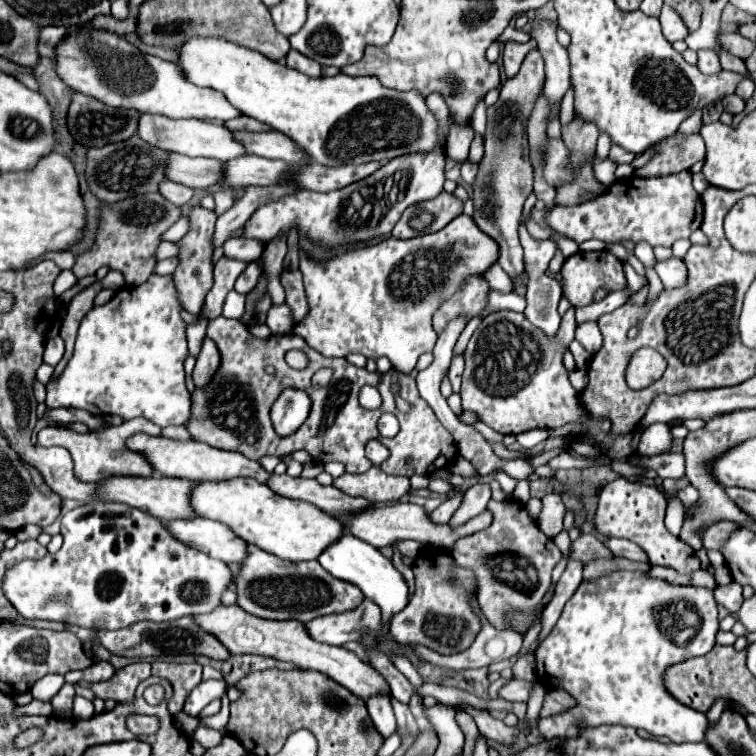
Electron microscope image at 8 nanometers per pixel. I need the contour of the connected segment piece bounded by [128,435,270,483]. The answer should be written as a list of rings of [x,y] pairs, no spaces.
[[[132,435],[128,439],[128,447],[152,459],[154,471],[158,471],[164,477],[178,477],[178,479],[192,479],[192,481],[224,481],[224,479],[234,479],[234,477],[252,477],[260,483],[268,483],[268,477],[270,477],[270,473],[258,461],[248,459],[240,455],[238,451],[214,449],[200,441],[174,441],[166,437]]]

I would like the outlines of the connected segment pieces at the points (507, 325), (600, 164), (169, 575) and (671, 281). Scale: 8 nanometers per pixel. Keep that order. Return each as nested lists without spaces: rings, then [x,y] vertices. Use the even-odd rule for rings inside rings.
[[[574,307],[562,317],[560,335],[556,335],[556,339],[548,339],[544,331],[536,331],[536,327],[528,323],[524,313],[514,313],[514,311],[490,313],[474,331],[464,351],[466,369],[462,375],[462,391],[460,391],[462,409],[478,413],[480,421],[484,421],[488,427],[492,427],[502,435],[518,435],[530,429],[556,429],[572,421],[584,423],[586,415],[582,413],[576,401],[576,391],[568,381],[568,371],[562,361],[564,351],[574,341],[574,329],[576,329]]]
[[[594,159],[594,173],[596,173],[596,179],[598,181],[612,183],[616,179],[614,171],[616,171],[616,163],[614,161],[610,161],[610,159],[604,159],[604,161]]]
[[[86,503],[62,517],[64,545],[42,559],[16,563],[4,575],[4,595],[24,619],[48,619],[86,629],[120,629],[138,621],[174,621],[186,615],[208,613],[222,605],[222,593],[234,583],[226,563],[214,561],[194,547],[184,547],[164,531],[164,521],[124,503]]]
[[[676,257],[664,263],[656,263],[656,273],[662,279],[664,287],[682,287],[688,281],[688,269]]]

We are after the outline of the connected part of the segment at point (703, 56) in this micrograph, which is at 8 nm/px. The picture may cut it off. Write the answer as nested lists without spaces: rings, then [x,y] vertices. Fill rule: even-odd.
[[[702,49],[702,51],[698,53],[698,65],[696,65],[696,67],[698,67],[700,73],[704,73],[704,75],[716,75],[716,73],[722,71],[722,65],[720,65],[718,55],[716,55],[714,51],[710,51],[710,49]]]

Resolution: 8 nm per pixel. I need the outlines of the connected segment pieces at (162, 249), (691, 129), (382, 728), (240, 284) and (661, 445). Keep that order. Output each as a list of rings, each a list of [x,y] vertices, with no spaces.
[[[162,241],[158,251],[156,251],[156,257],[158,259],[166,259],[166,257],[176,257],[180,253],[180,247],[176,243],[170,243],[170,241]]]
[[[702,110],[694,111],[687,119],[679,126],[680,133],[692,134],[699,133],[702,127]]]
[[[372,695],[366,699],[366,707],[368,713],[376,725],[376,729],[388,737],[394,733],[396,729],[396,717],[392,711],[392,703],[390,703],[390,695]]]
[[[260,261],[248,263],[248,267],[246,267],[246,269],[240,273],[240,277],[236,279],[234,289],[236,289],[238,293],[242,293],[242,295],[248,295],[248,293],[256,287],[256,283],[258,283],[258,279],[260,279],[260,273],[262,273]]]
[[[652,423],[642,433],[642,439],[640,439],[640,445],[638,445],[638,453],[646,455],[646,457],[668,453],[670,447],[672,447],[672,441],[674,441],[674,437],[670,433],[670,425]]]

